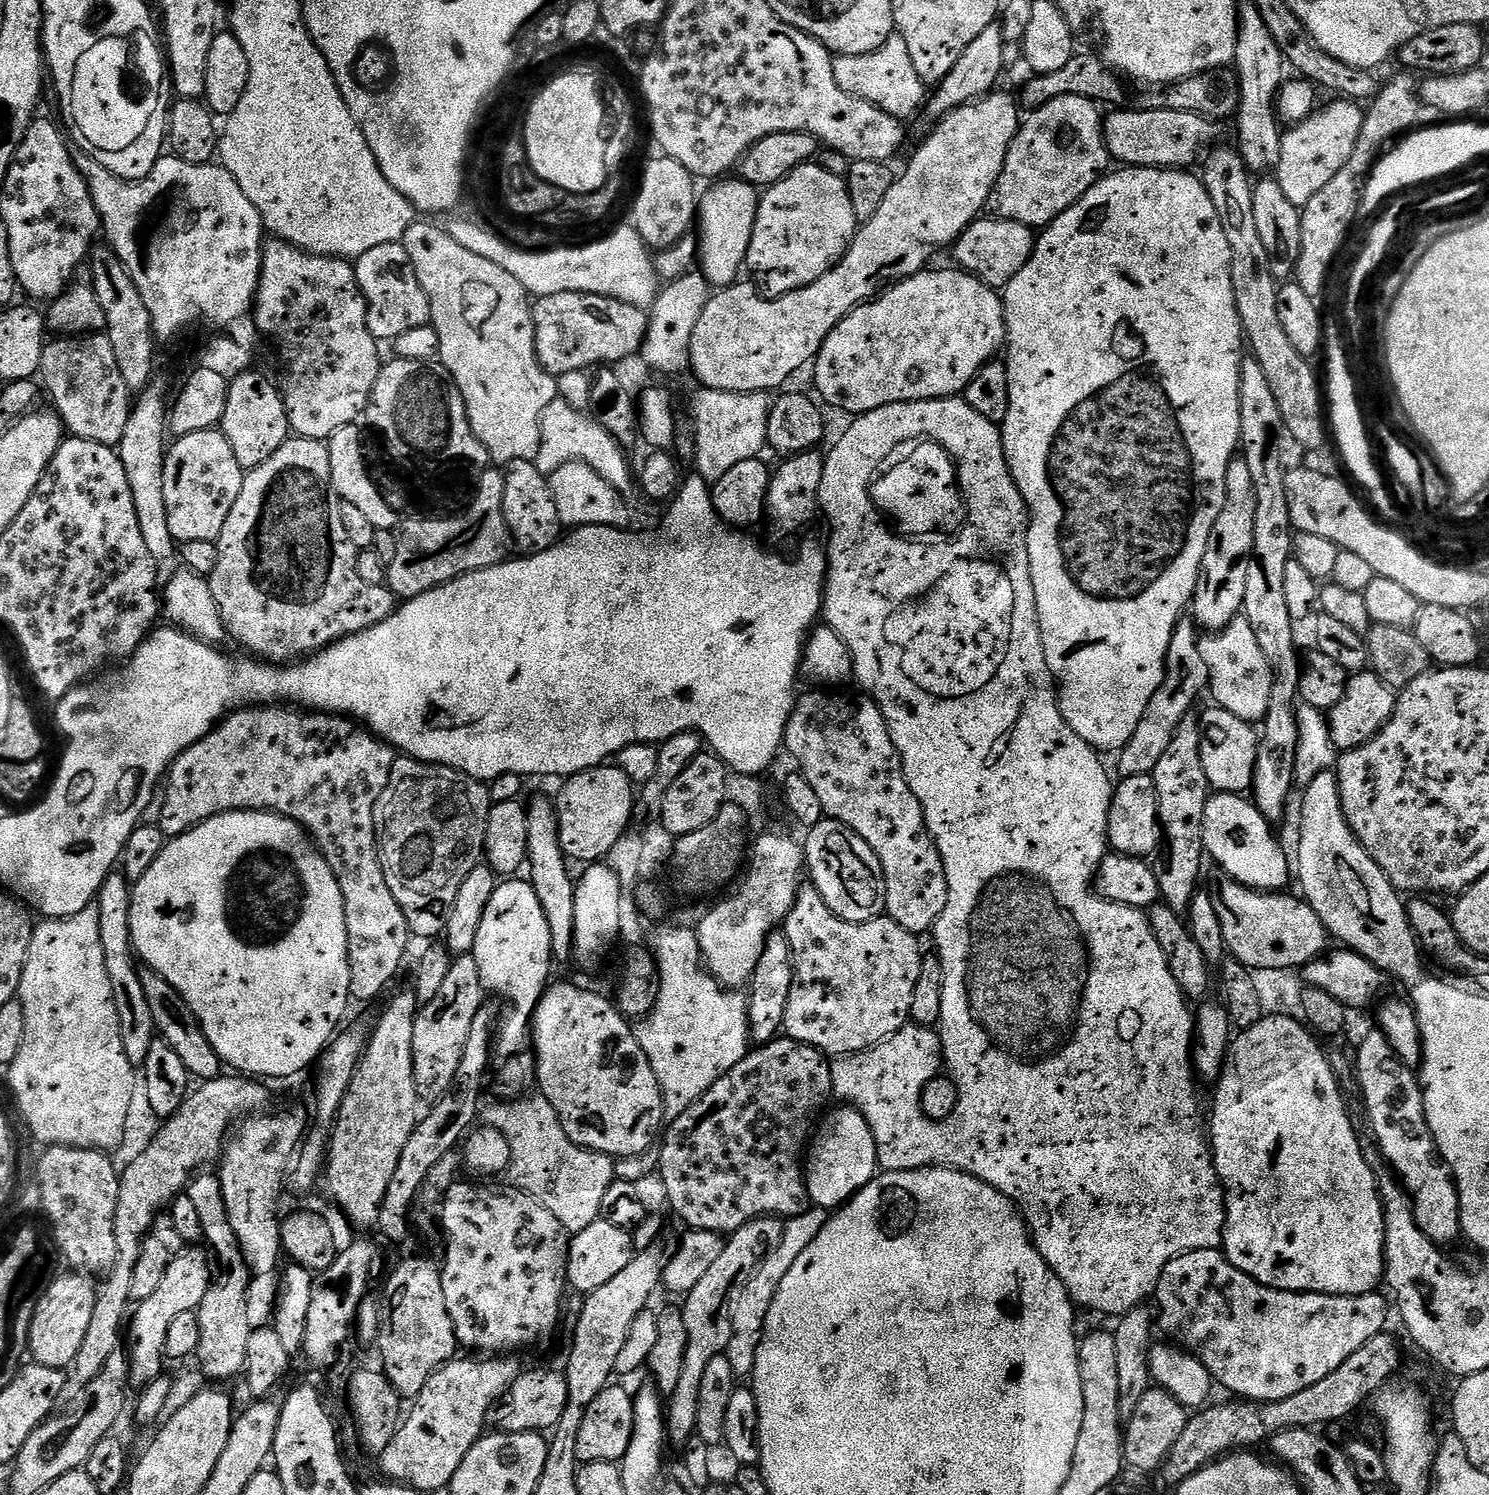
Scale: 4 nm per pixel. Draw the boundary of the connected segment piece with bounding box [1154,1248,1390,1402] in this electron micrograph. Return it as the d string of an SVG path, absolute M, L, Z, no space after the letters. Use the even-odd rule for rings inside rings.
M1211 1248L1210 1250L1187 1252L1171 1260L1164 1267L1162 1278L1156 1285L1154 1301L1156 1300L1155 1307L1158 1309L1159 1331L1163 1335L1165 1332L1168 1336L1176 1336L1175 1343L1199 1358L1202 1366L1206 1366L1206 1370L1219 1387L1221 1384L1226 1391L1232 1392L1228 1394L1236 1398L1278 1402L1282 1398L1290 1398L1292 1394L1298 1394L1300 1390L1306 1390L1308 1386L1314 1386L1316 1382L1322 1382L1322 1378L1326 1378L1328 1374L1334 1374L1334 1370L1338 1370L1338 1366L1342 1366L1342 1362L1346 1362L1346 1358L1350 1358L1350 1354L1355 1354L1362 1346L1366 1346L1366 1342L1370 1342L1370 1338L1374 1338L1389 1327L1388 1304L1390 1308L1390 1300L1387 1295L1385 1295L1386 1297L1380 1295L1379 1291L1367 1292L1364 1296L1331 1296L1321 1292L1282 1292L1279 1288L1260 1284L1252 1276L1247 1276L1229 1262L1228 1257L1220 1248Z

